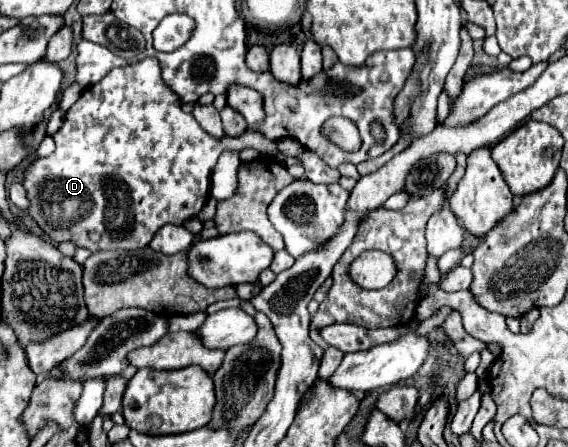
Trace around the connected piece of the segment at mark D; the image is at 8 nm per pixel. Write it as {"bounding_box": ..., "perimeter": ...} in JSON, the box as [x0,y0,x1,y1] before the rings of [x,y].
{"bounding_box":[23,56,280,250],"perimeter":[[[155,56],[115,68],[99,84],[85,88],[81,98],[65,112],[65,122],[53,136],[57,148],[51,156],[35,160],[23,176],[29,198],[29,216],[49,236],[53,244],[71,240],[77,248],[99,250],[141,250],[149,246],[153,234],[165,224],[183,224],[197,216],[209,198],[211,170],[225,148],[254,148],[261,155],[280,154],[275,141],[256,132],[239,138],[215,140],[201,130],[193,114],[181,110],[179,98],[163,84],[161,66]]]}

